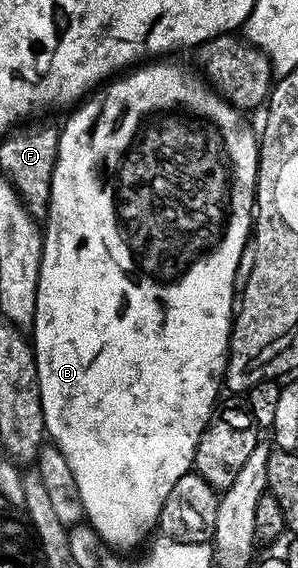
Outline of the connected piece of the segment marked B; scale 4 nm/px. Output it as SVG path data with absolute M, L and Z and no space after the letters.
M148 62L148 63L145 63L145 64L144 64L144 65L143 65L143 66L136 66L136 67L133 67L133 68L132 68L132 69L131 69L131 70L128 70L128 71L125 71L125 72L124 72L124 73L123 73L123 74L120 74L120 75L117 75L117 76L116 76L116 77L115 77L115 78L112 78L112 79L109 79L109 80L108 80L108 81L107 81L107 83L105 83L105 84L104 84L104 85L103 85L103 87L101 87L101 88L100 88L100 89L99 89L99 90L96 90L96 91L93 91L93 92L92 92L92 93L91 93L91 95L89 95L89 96L88 96L88 97L87 97L87 98L85 98L85 99L83 99L83 100L81 100L81 101L79 101L79 103L77 103L77 104L76 104L76 105L75 105L75 107L73 107L73 108L72 108L72 109L71 109L71 111L69 111L69 112L68 112L68 113L67 113L67 115L68 115L68 114L69 114L69 116L68 116L68 121L66 121L66 122L65 122L65 124L64 124L64 128L63 128L63 124L62 124L62 127L61 127L61 128L60 128L60 129L59 129L59 133L60 133L60 137L59 137L59 138L58 138L58 154L57 154L57 155L56 155L56 165L55 165L55 166L54 166L54 174L53 174L53 175L52 175L52 177L51 177L51 178L50 178L50 198L49 198L49 199L48 199L48 215L47 215L47 217L46 217L46 219L45 219L45 220L44 220L44 221L43 221L43 224L42 224L42 239L43 239L43 241L44 241L44 245L43 245L43 246L42 246L42 250L41 250L41 251L40 251L40 269L39 269L39 270L38 270L38 298L37 298L37 299L36 299L36 301L35 301L35 302L34 302L34 318L33 318L33 319L32 319L32 322L31 322L31 325L30 325L30 339L31 339L31 342L32 342L32 353L34 353L34 354L35 354L35 356L36 356L36 369L37 369L37 370L38 370L38 382L39 382L39 383L40 383L40 401L41 401L41 402L42 402L42 410L43 410L43 411L44 411L44 427L45 427L45 429L46 429L46 432L47 432L47 435L48 435L48 436L49 436L49 437L50 437L50 440L51 440L51 443L52 443L52 444L53 444L53 445L54 445L54 447L56 447L56 449L57 449L57 450L58 450L58 451L59 451L59 452L60 452L60 453L62 453L62 455L64 455L64 457L65 457L65 458L66 458L66 462L70 462L70 471L71 471L71 472L72 472L72 473L73 473L73 474L74 474L74 478L75 478L75 479L76 479L76 481L78 481L78 494L79 494L79 495L80 495L80 497L81 497L81 498L82 498L82 506L83 506L83 507L84 507L84 515L85 515L85 517L86 517L86 520L87 520L87 523L89 523L89 524L91 524L91 525L92 525L92 529L94 529L94 531L96 531L96 533L97 533L97 534L99 534L99 536L100 536L100 538L101 538L101 541L103 541L103 543L104 543L104 544L105 544L105 545L107 545L107 547L108 547L108 544L109 544L109 546L110 546L110 547L112 547L112 550L124 550L124 549L120 549L120 548L136 548L136 547L138 547L138 546L139 546L139 544L140 544L140 543L142 543L142 542L143 542L143 540L144 540L144 539L146 539L146 540L145 540L145 541L147 541L147 540L148 540L148 539L149 539L149 536L148 536L148 531L150 531L150 530L151 530L151 528L152 528L152 531L153 531L153 529L155 529L155 528L156 528L156 527L157 527L157 524L158 524L158 521L159 521L159 518L160 518L160 511L161 511L161 510L162 510L162 506L163 506L163 505L164 505L164 503L165 503L165 502L166 502L166 497L168 497L168 496L169 496L169 495L170 495L170 490L174 490L174 482L178 482L178 478L182 478L182 477L183 477L183 476L185 476L185 475L186 475L186 473L188 473L188 472L190 472L190 471L193 471L193 468L194 468L194 465L195 465L195 463L196 463L196 447L197 447L197 446L198 446L198 442L199 442L199 441L200 441L200 439L201 439L201 438L202 438L202 434L203 434L203 433L204 433L204 427L205 427L205 426L206 426L206 425L208 425L208 420L209 420L209 419L210 419L210 417L211 417L211 416L212 416L212 414L213 414L213 411L214 411L214 409L215 409L215 408L216 408L216 407L217 407L217 404L218 404L218 399L217 399L217 400L216 400L216 395L218 395L218 394L219 394L219 392L220 392L220 388L221 388L221 392L222 392L222 385L223 385L223 384L224 384L224 371L225 371L225 370L226 370L226 366L227 366L227 365L228 365L228 357L227 357L227 355L228 355L228 343L229 343L229 342L230 342L230 334L231 334L231 333L232 333L232 321L233 321L233 319L234 319L234 305L235 305L235 304L236 304L236 303L237 303L237 300L238 300L238 289L237 289L237 286L236 286L236 271L237 271L237 270L238 270L238 262L239 262L239 261L240 261L240 259L241 259L241 258L242 258L242 254L243 254L243 253L244 253L244 251L246 251L246 249L247 249L247 248L248 248L248 247L249 247L249 244L250 244L250 237L251 237L251 236L252 236L252 235L253 235L253 232L254 232L254 209L255 209L255 207L256 207L256 171L257 171L257 170L258 170L258 166L259 166L259 165L260 165L260 149L259 149L259 147L258 147L258 136L257 136L257 133L256 133L256 132L255 132L255 131L254 131L254 132L253 132L253 133L252 133L252 128L251 128L251 126L250 126L250 125L248 125L248 124L247 124L247 122L246 122L246 121L244 121L244 116L245 116L245 113L244 113L244 112L243 112L243 111L241 111L241 109L238 109L238 108L236 108L236 107L235 107L235 106L233 106L233 105L232 105L232 104L229 104L229 103L228 103L228 101L227 101L227 100L225 100L225 99L224 99L224 97L223 97L223 96L221 96L221 95L220 95L220 93L219 93L219 92L217 92L217 91L216 91L216 89L215 89L215 88L213 88L213 87L212 87L212 85L211 85L211 84L209 84L209 83L208 83L208 81L207 81L207 80L205 80L205 79L204 79L204 77L203 77L203 75L201 75L201 73L200 73L200 72L199 72L199 71L197 71L197 69L196 69L196 68L195 68L195 67L192 67L192 66L189 66L189 68L187 68L187 66L186 66L186 65L184 65L184 64L164 64L164 63L168 63L168 62Z

